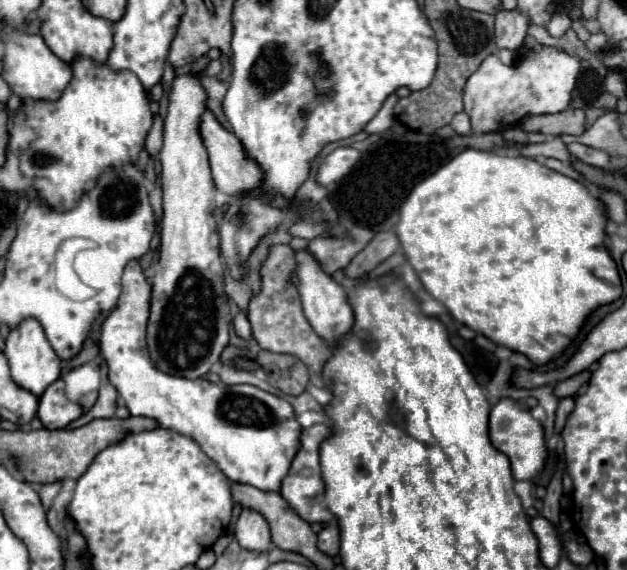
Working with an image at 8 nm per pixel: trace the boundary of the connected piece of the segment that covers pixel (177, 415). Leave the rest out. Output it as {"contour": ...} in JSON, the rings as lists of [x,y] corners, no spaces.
{"contour":[[[138,259],[130,261],[122,275],[122,295],[112,309],[112,313],[104,319],[100,331],[100,355],[108,365],[108,379],[116,387],[118,395],[124,399],[130,415],[150,417],[158,421],[162,427],[188,435],[200,443],[204,453],[222,469],[222,473],[234,481],[252,485],[260,491],[280,491],[282,479],[288,473],[288,467],[300,447],[300,431],[302,427],[296,421],[294,409],[288,401],[262,391],[254,385],[216,385],[206,379],[184,379],[174,377],[158,367],[154,367],[148,345],[146,345],[146,323],[148,323],[148,299],[152,297],[152,285],[146,277],[144,267]]]}

